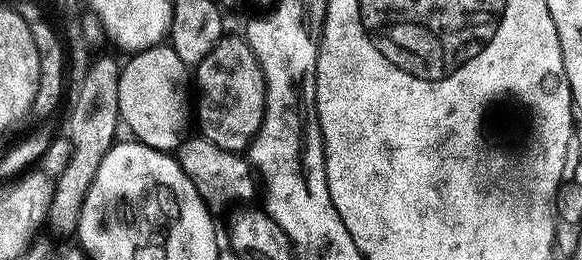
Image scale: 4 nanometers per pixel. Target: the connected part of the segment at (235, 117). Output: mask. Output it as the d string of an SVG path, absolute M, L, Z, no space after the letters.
M230 34L222 37L195 67L194 86L194 116L199 133L221 149L237 153L247 149L266 112L266 80L259 60L245 39Z

